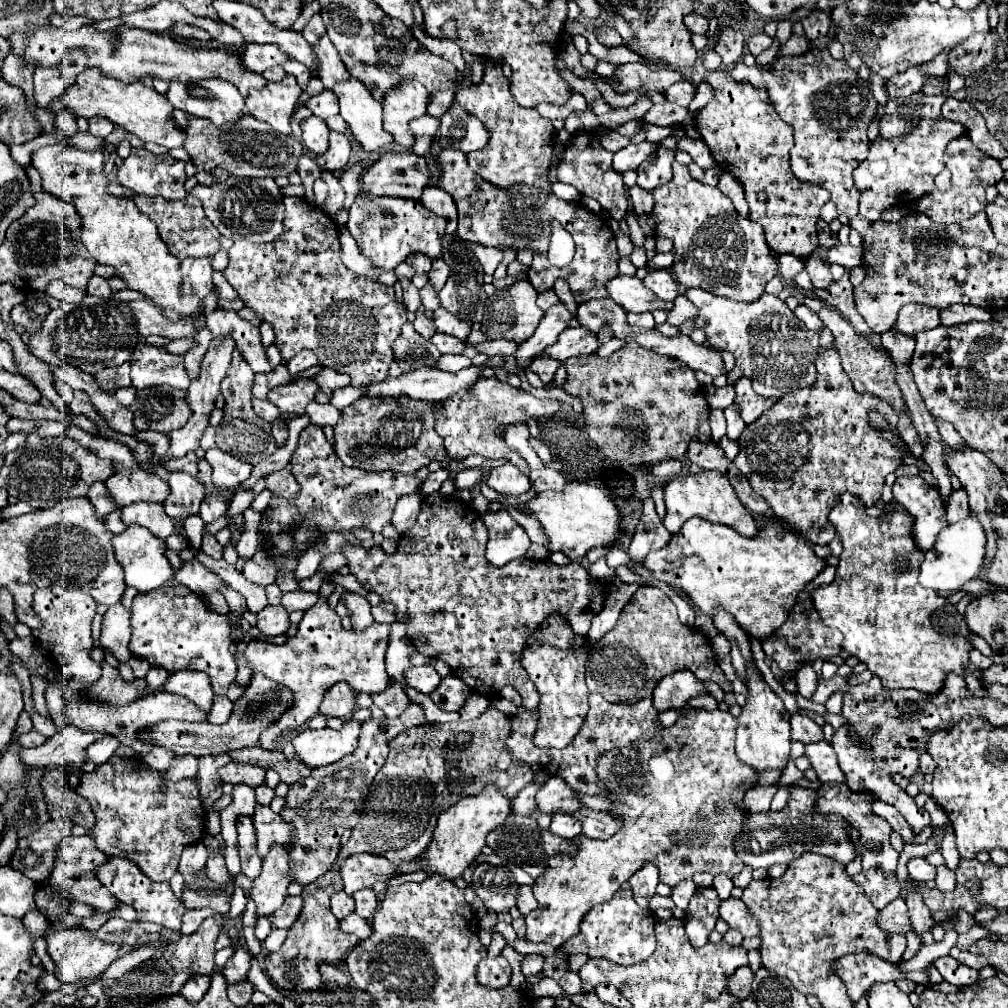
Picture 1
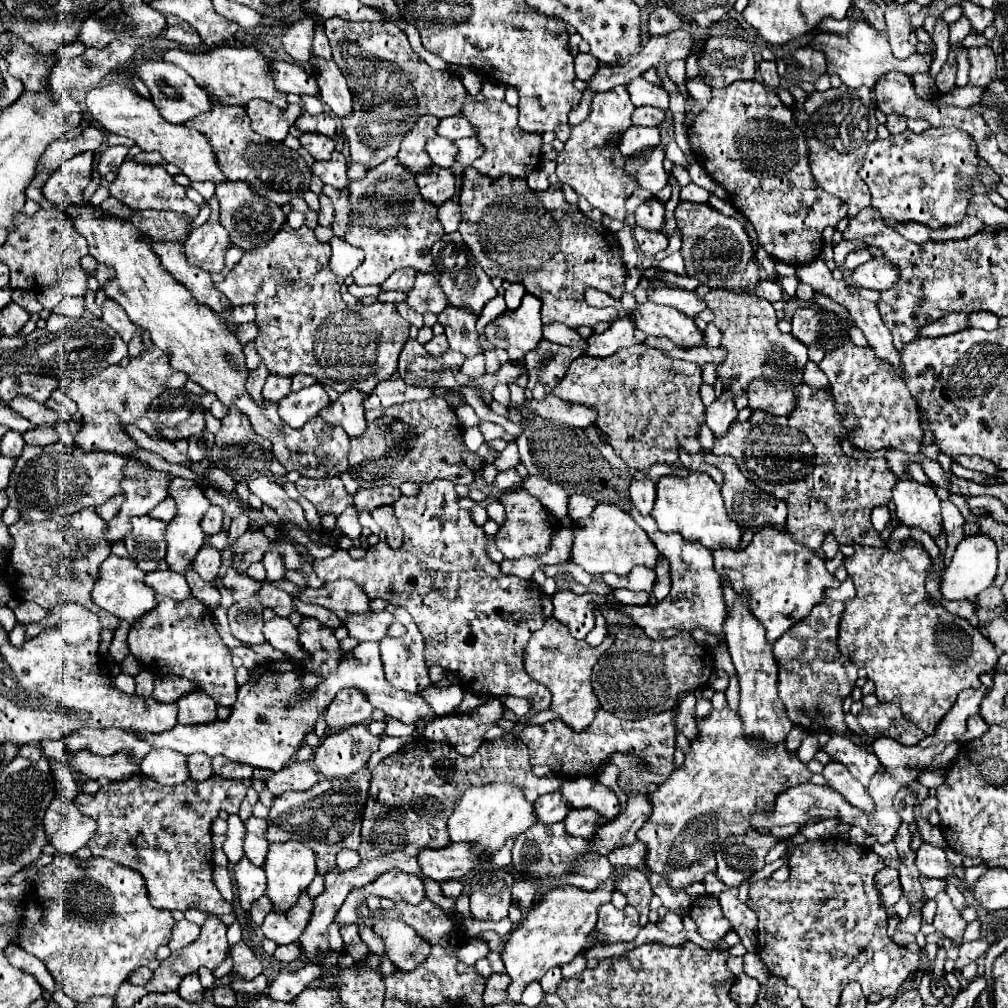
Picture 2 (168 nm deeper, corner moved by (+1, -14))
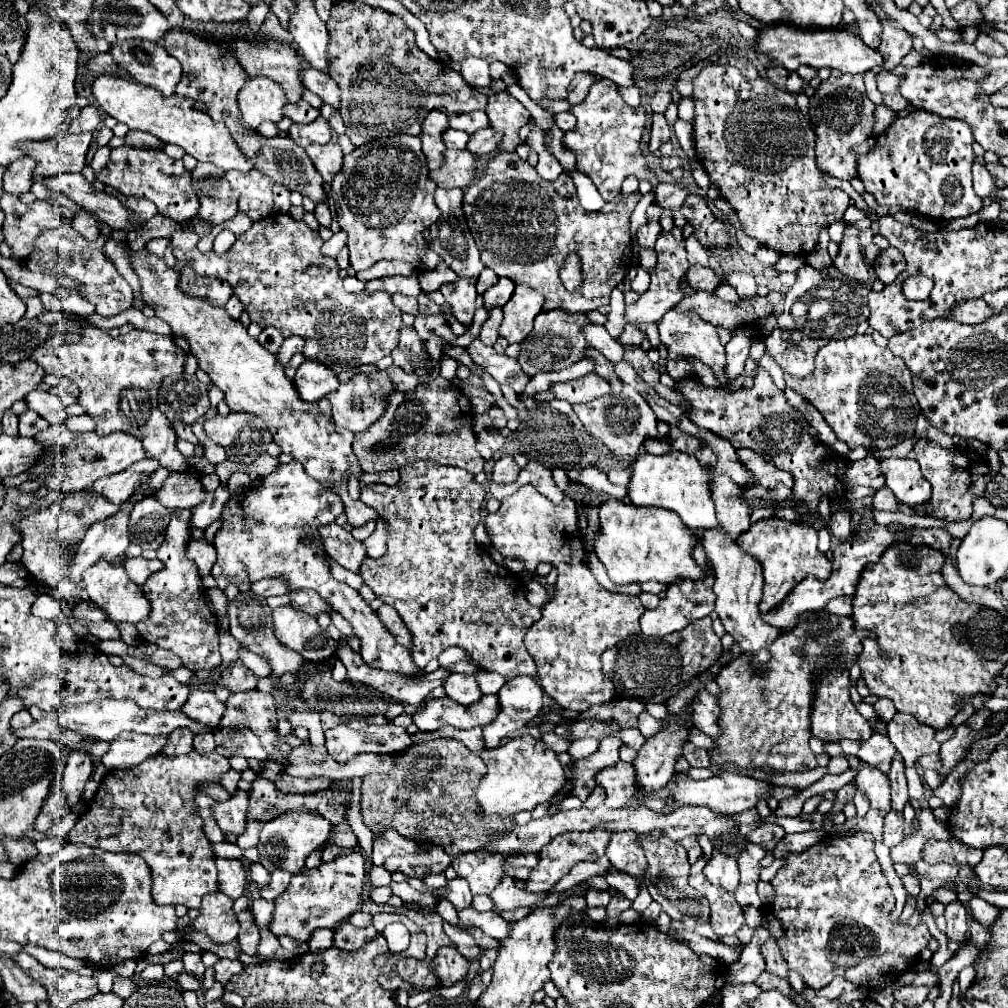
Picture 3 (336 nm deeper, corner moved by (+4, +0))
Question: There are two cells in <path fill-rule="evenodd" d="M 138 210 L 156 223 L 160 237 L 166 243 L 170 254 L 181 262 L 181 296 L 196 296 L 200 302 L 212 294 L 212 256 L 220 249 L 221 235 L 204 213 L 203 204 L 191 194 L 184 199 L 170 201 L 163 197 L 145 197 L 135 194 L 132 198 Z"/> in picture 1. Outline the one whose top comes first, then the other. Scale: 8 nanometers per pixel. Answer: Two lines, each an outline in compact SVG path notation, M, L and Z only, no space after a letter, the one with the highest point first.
M135 194L132 198L138 210L151 221L156 223L160 237L166 243L170 254L180 262L186 258L212 257L220 249L221 235L204 213L203 204L191 194L186 194L184 199L170 201L163 197L145 197Z
M212 257L186 258L181 262L181 296L196 296L200 302L212 294Z

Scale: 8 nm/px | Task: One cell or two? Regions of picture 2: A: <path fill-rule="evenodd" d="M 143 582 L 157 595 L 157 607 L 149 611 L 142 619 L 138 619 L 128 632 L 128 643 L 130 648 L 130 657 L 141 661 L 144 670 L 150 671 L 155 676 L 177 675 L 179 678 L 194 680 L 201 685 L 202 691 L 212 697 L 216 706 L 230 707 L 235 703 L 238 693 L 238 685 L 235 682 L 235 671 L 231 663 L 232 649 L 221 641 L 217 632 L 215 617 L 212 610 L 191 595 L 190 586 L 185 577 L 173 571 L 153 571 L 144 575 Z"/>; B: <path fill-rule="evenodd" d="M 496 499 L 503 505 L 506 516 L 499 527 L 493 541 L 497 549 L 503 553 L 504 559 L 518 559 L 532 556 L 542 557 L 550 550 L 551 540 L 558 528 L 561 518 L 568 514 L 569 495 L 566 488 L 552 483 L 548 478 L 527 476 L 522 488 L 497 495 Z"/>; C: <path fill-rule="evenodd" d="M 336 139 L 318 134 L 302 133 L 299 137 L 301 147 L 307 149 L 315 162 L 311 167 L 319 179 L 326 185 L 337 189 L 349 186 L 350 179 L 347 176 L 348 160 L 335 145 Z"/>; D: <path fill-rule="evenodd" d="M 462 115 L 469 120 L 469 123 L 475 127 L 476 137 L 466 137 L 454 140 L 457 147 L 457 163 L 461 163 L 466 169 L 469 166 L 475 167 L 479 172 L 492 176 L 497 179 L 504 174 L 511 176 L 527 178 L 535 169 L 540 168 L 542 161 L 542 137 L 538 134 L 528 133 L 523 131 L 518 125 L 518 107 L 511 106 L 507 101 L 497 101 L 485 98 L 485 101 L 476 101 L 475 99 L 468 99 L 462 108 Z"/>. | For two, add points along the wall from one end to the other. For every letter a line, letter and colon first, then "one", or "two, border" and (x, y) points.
A: two, border (157, 596), (165, 595), (177, 599), (188, 595), (191, 596)
B: two, border (521, 488), (532, 494), (559, 520)
C: two, border (338, 148), (332, 152), (327, 160), (315, 161)
D: two, border (475, 138), (482, 146), (483, 154), (472, 165)

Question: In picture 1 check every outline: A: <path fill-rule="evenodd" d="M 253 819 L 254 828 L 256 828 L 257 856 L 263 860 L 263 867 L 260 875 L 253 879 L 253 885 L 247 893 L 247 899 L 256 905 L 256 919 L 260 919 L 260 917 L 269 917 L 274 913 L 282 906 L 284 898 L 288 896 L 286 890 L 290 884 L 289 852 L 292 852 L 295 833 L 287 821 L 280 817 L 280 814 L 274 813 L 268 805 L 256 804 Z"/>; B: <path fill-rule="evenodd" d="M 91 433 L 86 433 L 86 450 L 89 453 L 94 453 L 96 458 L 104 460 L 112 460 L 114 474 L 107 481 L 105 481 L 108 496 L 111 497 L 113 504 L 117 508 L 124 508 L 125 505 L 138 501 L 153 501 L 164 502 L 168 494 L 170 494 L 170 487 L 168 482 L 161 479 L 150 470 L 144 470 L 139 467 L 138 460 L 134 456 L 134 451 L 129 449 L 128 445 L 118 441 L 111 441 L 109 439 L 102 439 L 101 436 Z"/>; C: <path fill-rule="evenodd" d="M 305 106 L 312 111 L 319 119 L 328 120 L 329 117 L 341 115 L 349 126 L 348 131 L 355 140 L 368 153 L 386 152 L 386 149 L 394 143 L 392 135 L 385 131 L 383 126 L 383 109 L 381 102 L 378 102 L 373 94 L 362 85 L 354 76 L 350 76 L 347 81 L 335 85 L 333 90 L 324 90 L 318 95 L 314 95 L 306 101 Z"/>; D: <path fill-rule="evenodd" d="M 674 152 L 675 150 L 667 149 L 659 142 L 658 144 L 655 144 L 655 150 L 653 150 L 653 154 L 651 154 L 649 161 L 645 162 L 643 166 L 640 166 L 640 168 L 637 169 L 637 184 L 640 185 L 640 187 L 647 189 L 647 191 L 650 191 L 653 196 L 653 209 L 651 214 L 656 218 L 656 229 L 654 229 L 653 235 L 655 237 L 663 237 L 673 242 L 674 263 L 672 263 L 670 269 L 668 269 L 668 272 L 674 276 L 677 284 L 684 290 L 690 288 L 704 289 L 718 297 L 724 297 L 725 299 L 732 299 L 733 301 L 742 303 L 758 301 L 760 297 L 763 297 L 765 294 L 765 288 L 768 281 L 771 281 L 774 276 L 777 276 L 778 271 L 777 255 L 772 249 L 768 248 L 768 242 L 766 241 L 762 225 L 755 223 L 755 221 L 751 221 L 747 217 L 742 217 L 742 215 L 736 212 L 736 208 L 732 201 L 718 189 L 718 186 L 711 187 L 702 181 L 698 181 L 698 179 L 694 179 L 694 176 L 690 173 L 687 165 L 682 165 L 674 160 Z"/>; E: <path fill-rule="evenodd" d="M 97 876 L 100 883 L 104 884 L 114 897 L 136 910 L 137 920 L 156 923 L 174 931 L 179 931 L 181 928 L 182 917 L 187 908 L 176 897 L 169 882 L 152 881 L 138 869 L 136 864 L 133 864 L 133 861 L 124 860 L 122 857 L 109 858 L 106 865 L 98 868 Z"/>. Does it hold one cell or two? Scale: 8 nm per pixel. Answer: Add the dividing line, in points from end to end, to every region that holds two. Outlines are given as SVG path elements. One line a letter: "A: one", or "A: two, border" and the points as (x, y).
A: two, border (288, 852), (277, 843), (263, 860)
B: one
C: two, border (333, 89), (336, 95), (339, 114)
D: two, border (674, 160), (671, 163), (672, 173), (669, 179), (659, 184), (651, 192)
E: one

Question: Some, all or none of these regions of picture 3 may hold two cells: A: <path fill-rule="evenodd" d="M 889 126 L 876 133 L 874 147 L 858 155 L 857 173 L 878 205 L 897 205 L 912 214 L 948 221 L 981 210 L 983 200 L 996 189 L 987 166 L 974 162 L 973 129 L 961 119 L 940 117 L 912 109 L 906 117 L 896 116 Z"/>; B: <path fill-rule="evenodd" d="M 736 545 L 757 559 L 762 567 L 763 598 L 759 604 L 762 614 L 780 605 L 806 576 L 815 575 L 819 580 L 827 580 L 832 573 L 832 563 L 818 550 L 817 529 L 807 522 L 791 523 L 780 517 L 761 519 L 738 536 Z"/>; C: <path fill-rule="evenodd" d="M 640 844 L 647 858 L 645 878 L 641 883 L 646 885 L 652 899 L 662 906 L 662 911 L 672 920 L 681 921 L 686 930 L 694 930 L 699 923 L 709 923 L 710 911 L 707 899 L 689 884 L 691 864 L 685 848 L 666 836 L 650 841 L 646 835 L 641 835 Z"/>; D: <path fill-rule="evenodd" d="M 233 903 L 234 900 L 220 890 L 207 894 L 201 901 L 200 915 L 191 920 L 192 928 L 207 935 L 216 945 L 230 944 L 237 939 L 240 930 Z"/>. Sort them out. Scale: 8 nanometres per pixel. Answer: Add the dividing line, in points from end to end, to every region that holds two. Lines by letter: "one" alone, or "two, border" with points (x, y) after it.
A: two, border (975, 162), (971, 166), (972, 187), (982, 198)
B: one
C: one
D: one

